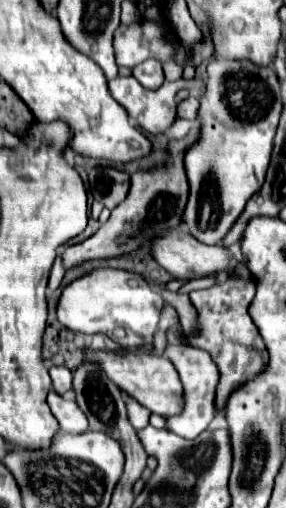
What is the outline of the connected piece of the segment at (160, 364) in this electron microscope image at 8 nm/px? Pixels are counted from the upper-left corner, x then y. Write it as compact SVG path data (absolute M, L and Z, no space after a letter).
M86 350L86 356L92 362L98 362L100 368L106 372L106 376L120 388L124 390L130 398L140 402L144 408L148 408L154 414L160 414L162 418L176 416L184 410L184 392L182 384L178 378L178 372L174 364L164 358L164 356L154 356L154 354L126 354L118 356L110 350Z

